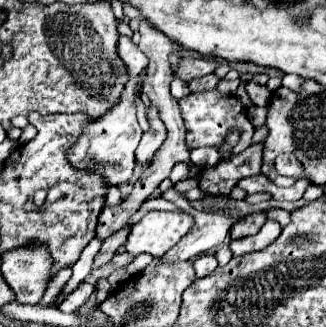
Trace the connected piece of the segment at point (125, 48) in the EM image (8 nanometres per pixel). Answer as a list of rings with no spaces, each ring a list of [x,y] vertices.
[[[119,35],[117,41],[117,55],[125,63],[129,75],[137,75],[143,67],[147,67],[147,57],[127,35]]]

